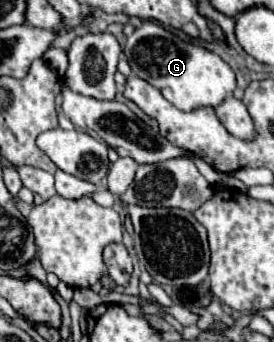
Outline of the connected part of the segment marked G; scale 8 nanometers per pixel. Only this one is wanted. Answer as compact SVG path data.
M149 20L135 28L135 32L127 38L123 56L135 76L161 90L161 94L183 112L193 112L201 106L217 106L235 90L235 74L217 54L201 46L187 44L161 24Z

